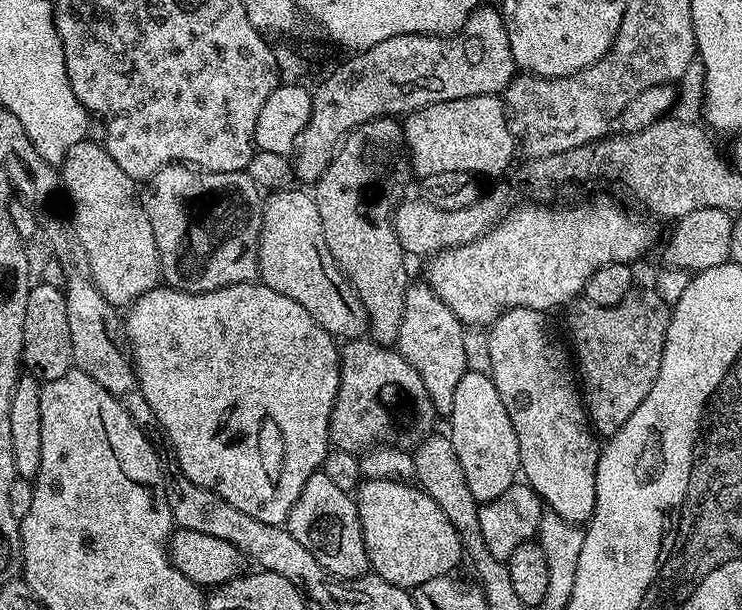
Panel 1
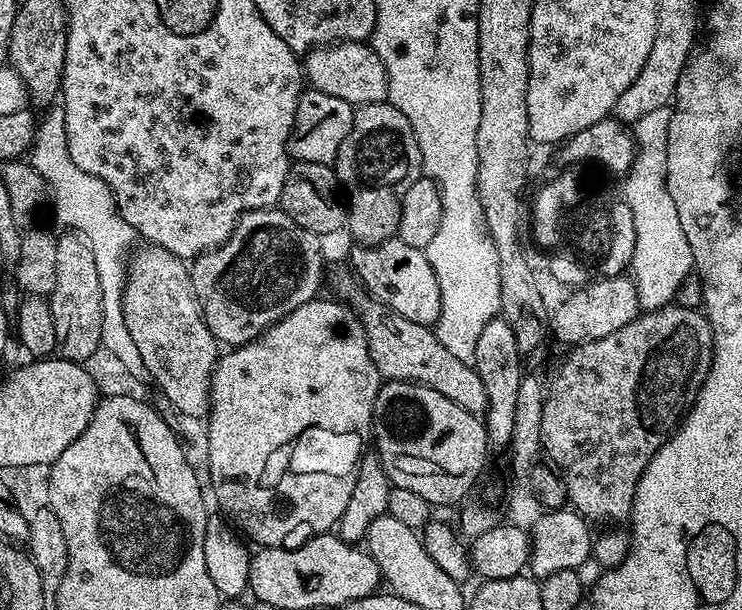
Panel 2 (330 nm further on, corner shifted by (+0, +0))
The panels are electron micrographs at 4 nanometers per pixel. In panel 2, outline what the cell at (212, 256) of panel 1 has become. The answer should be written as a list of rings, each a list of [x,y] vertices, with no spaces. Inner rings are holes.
[[[273,206],[246,213],[229,240],[191,261],[194,294],[217,341],[228,344],[224,346],[248,344],[298,306],[317,299],[320,283],[326,280],[320,244],[321,237],[298,226]]]

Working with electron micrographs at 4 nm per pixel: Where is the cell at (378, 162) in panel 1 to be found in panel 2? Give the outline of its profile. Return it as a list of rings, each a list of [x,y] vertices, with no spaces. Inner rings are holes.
[[[387,102],[359,105],[353,111],[350,134],[343,139],[333,167],[336,170],[336,179],[348,197],[346,226],[357,239],[356,242],[364,246],[375,246],[391,239],[399,231],[401,202],[404,195],[421,175],[423,167],[421,150],[417,139],[414,138],[409,119]]]

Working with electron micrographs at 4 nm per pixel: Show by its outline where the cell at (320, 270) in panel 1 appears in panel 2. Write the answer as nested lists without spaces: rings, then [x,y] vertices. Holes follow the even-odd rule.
[[[351,271],[331,273],[330,284],[337,297],[341,301],[354,306],[354,311],[364,326],[364,332],[368,336],[368,349],[370,356],[374,358],[374,366],[378,374],[385,380],[415,380],[422,384],[429,384],[446,394],[470,411],[476,417],[485,415],[488,399],[486,398],[486,386],[482,382],[479,371],[469,361],[454,358],[446,346],[436,337],[435,331],[429,325],[410,322],[402,318],[387,304],[379,299],[366,294],[365,289],[358,283],[357,277]]]

